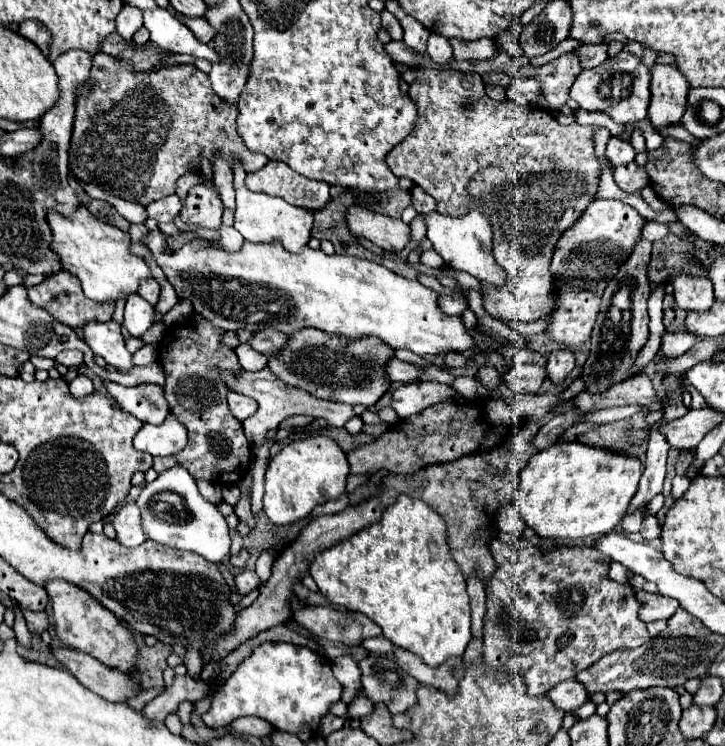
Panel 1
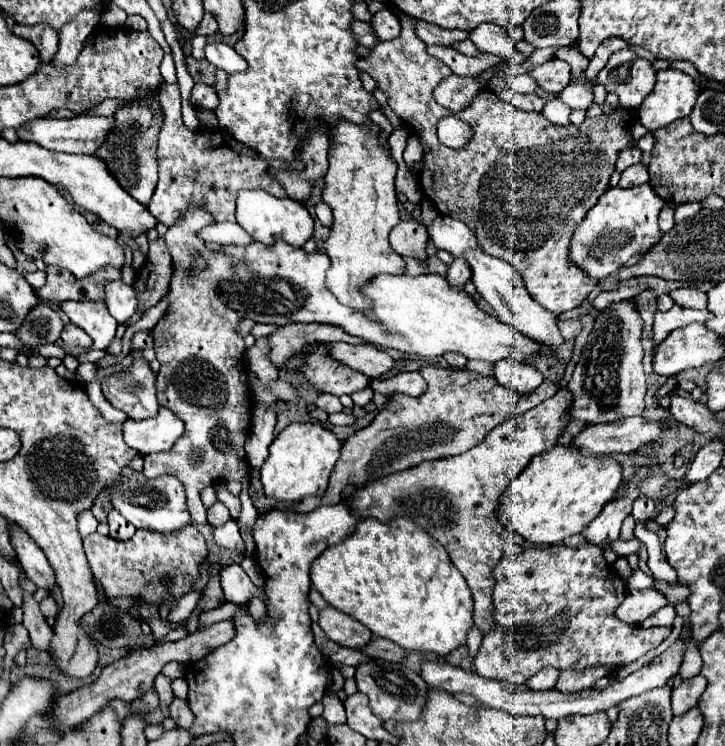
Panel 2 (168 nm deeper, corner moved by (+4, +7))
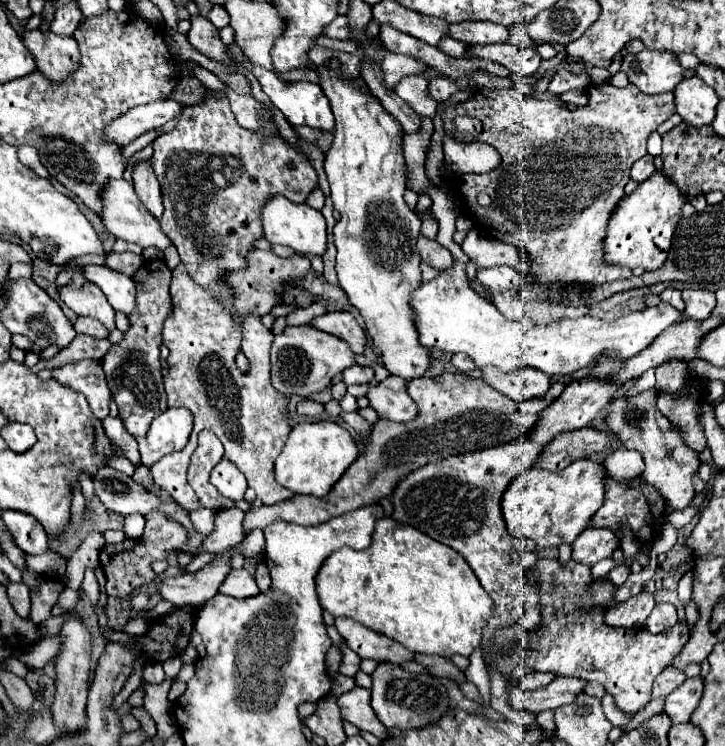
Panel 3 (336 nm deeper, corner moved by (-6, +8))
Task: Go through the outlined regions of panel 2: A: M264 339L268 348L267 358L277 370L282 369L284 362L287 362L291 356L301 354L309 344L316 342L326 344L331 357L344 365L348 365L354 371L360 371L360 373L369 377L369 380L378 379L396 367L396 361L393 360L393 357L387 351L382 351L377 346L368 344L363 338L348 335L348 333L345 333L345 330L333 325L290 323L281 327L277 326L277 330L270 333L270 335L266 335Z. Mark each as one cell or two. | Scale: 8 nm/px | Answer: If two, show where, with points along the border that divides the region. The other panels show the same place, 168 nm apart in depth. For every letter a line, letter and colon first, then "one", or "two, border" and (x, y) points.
A: two, border (325, 343), (336, 341), (348, 342), (350, 344), (366, 343)

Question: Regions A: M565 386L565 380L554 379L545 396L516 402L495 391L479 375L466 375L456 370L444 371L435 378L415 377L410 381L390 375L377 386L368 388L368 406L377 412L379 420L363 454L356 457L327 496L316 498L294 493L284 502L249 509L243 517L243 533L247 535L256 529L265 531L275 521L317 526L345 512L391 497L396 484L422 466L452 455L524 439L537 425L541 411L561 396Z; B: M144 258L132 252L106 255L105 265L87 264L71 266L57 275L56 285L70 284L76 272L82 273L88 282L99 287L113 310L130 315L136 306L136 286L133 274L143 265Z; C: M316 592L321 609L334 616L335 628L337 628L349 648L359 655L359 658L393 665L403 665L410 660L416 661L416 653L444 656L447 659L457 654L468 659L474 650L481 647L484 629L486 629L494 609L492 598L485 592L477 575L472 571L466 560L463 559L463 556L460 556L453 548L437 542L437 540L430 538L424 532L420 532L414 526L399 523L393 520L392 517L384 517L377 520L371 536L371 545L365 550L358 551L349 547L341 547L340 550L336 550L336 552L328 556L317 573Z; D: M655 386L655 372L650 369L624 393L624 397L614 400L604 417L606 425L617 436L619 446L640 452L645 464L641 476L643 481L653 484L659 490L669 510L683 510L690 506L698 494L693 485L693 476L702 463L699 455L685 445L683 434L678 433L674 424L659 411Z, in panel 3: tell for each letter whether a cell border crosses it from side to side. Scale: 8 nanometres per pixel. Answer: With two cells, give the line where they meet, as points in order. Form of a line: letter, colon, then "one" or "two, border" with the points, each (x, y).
A: two, border (408, 381), (406, 383), (406, 392), (417, 407), (416, 415), (406, 421), (379, 419)
B: two, border (105, 265), (118, 271), (131, 277)
C: two, border (334, 618), (344, 616), (354, 619), (364, 627), (369, 627), (391, 637), (415, 653)
D: two, border (654, 389), (649, 388), (631, 397), (623, 397)

